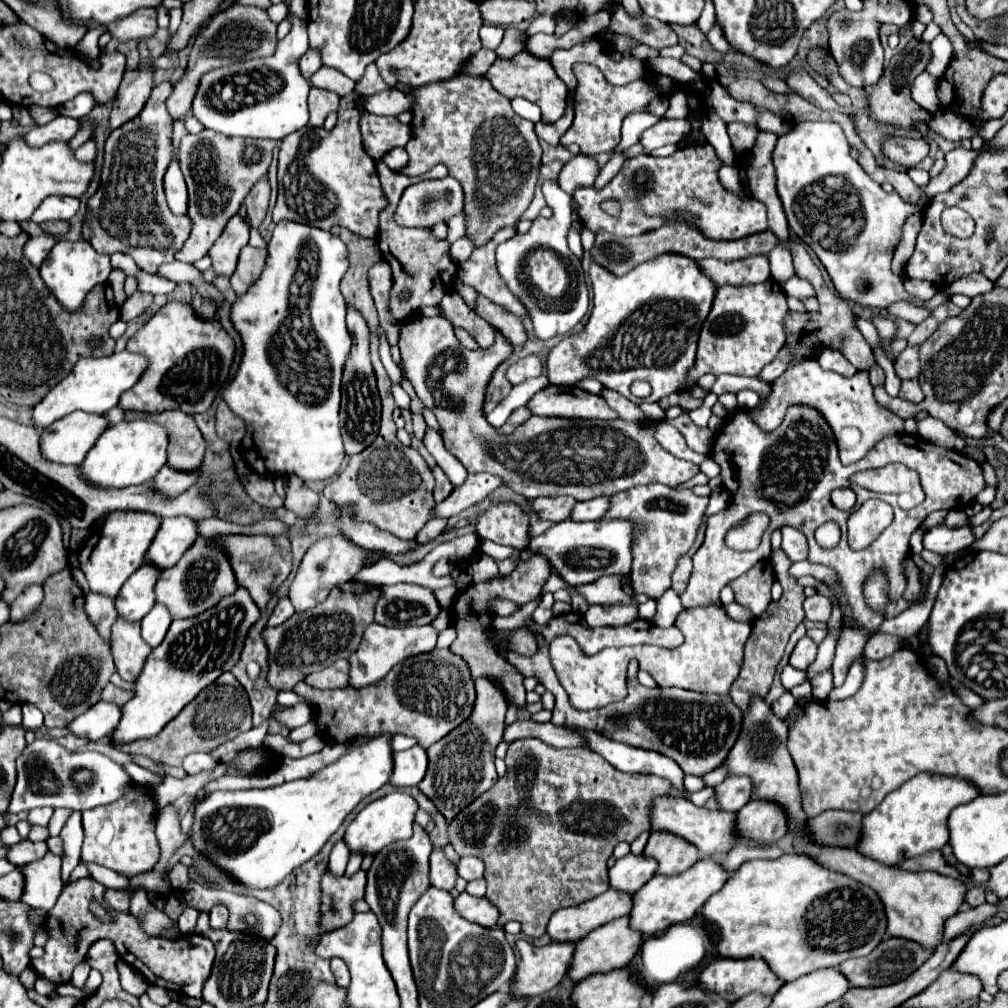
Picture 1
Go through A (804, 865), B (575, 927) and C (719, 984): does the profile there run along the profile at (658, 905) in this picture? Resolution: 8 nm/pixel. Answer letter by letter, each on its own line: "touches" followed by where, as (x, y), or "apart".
A: touches (714, 892)
B: touches (630, 906)
C: apart

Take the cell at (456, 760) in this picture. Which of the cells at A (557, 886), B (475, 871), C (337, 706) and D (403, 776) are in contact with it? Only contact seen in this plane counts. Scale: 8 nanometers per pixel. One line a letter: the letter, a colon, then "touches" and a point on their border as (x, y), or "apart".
A: touches (475, 799)
B: apart
C: touches (459, 723)
D: touches (426, 768)

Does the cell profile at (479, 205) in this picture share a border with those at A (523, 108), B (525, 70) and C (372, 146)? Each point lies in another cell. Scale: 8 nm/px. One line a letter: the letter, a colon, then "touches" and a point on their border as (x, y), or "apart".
A: touches (518, 113)
B: touches (496, 89)
C: touches (410, 136)

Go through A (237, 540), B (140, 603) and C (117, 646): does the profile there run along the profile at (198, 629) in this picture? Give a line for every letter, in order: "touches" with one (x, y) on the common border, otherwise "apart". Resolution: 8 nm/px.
A: touches (250, 596)
B: apart
C: touches (142, 665)

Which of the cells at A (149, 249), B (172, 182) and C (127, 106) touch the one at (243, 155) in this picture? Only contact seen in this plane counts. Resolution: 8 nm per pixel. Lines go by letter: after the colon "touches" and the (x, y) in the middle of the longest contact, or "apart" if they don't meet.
A: touches (187, 237)
B: touches (185, 183)
C: apart

